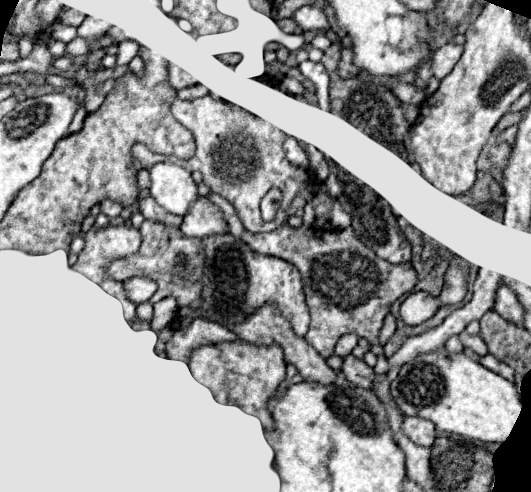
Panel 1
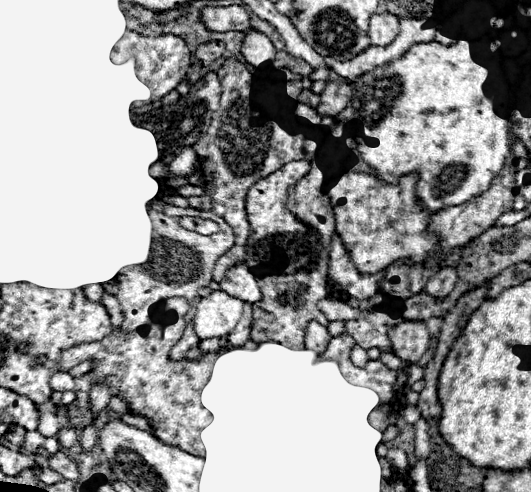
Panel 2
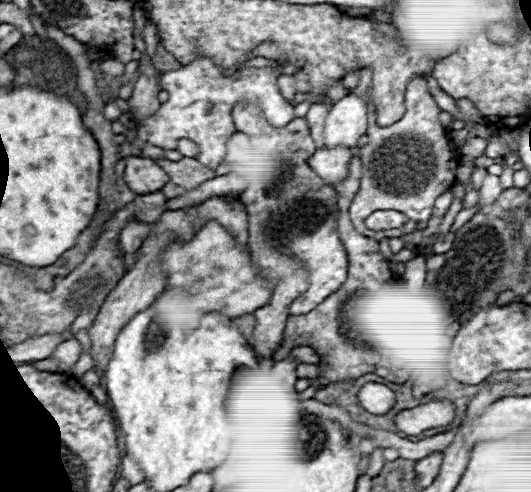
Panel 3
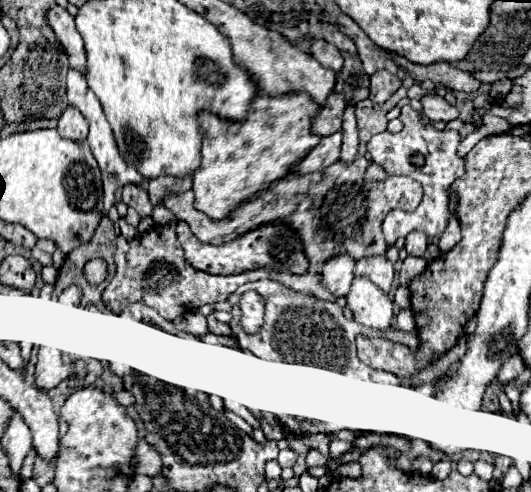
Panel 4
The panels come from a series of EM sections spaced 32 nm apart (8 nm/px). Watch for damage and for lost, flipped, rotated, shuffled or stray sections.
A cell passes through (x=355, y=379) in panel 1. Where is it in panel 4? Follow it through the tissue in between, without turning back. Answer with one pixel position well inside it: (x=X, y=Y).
(x=139, y=198)

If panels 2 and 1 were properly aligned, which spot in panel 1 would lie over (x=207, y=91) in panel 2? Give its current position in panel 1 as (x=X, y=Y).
(x=395, y=247)

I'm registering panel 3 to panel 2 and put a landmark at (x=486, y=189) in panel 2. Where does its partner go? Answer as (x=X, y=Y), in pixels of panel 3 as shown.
(x=116, y=338)

